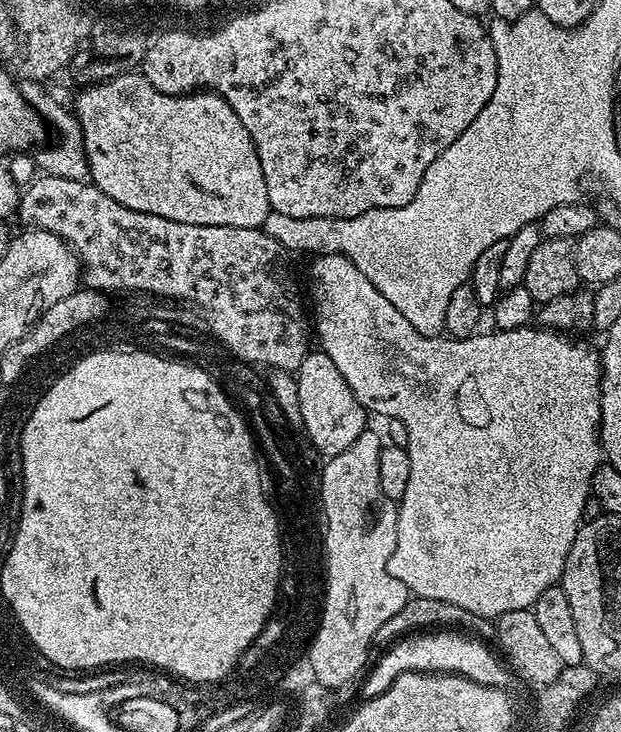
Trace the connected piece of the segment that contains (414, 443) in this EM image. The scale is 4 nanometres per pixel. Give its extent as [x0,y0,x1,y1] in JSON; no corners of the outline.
[308,254,602,618]

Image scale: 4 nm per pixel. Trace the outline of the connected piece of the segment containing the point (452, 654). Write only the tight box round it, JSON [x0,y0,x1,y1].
[360,630,507,699]

